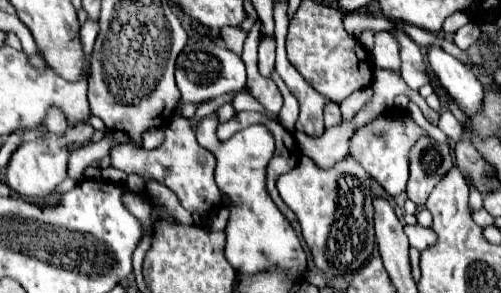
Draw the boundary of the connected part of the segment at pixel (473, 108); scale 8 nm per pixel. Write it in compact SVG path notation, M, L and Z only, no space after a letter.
M437 46L427 48L427 62L465 116L475 118L483 108L483 84L477 80L473 68L465 66Z

